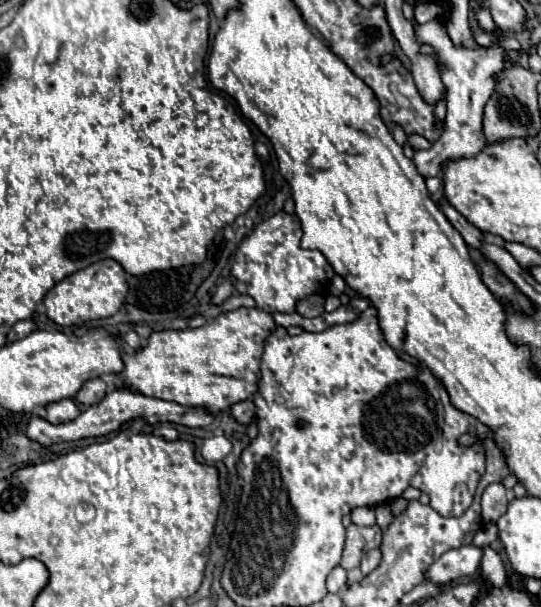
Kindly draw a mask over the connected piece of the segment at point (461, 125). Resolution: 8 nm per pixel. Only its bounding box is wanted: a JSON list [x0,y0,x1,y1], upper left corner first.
[415,21,505,177]

